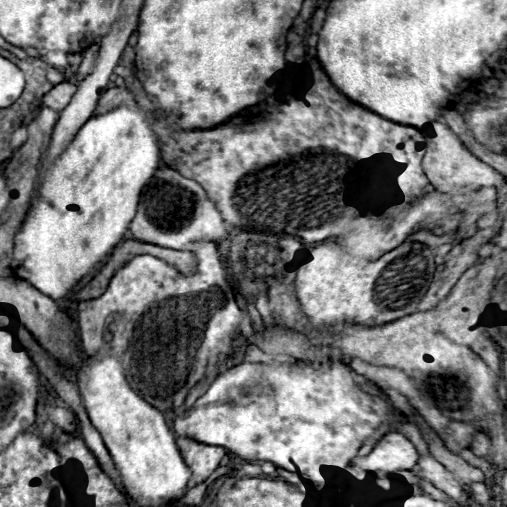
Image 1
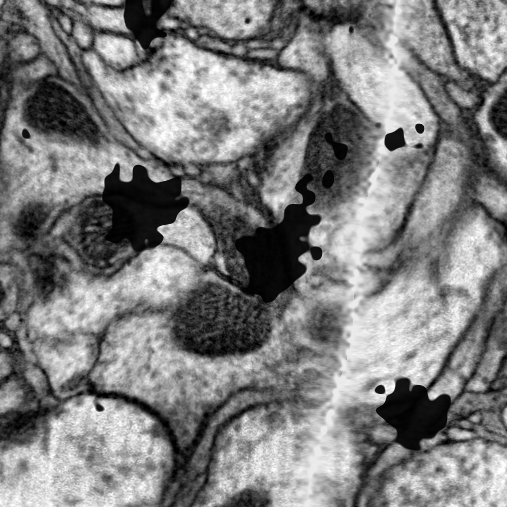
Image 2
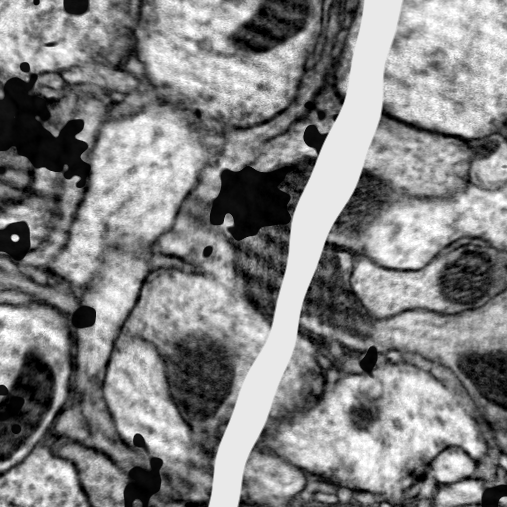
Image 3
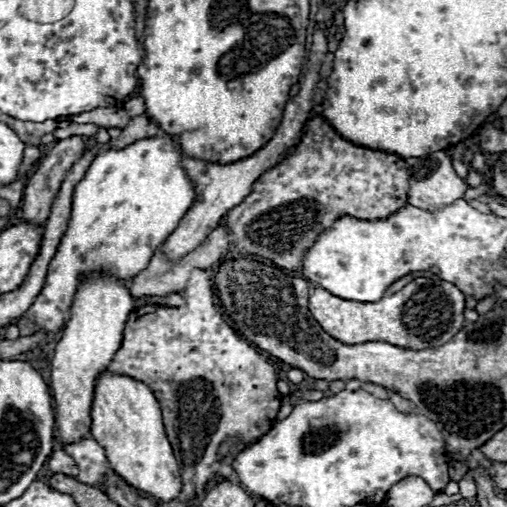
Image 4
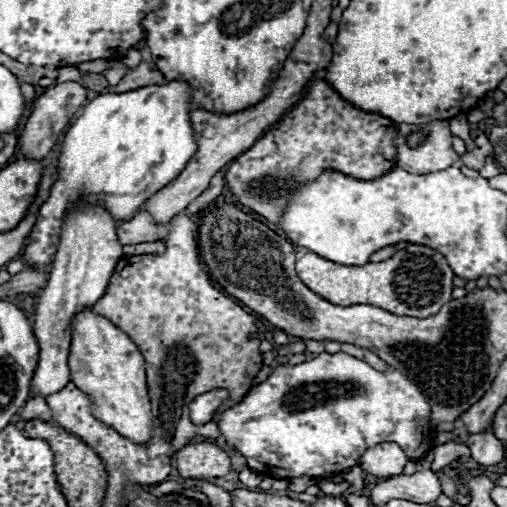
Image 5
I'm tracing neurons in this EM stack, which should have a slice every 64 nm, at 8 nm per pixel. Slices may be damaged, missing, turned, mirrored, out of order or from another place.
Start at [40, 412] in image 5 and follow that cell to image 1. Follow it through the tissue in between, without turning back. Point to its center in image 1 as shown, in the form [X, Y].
[65, 418]

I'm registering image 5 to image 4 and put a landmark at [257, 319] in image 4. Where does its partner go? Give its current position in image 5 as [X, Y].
[244, 276]

